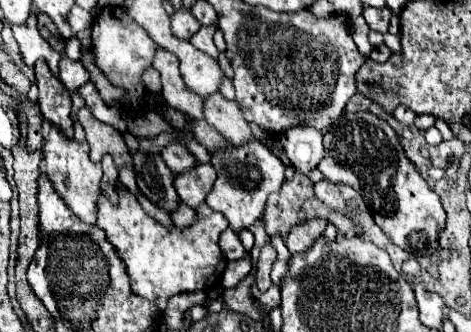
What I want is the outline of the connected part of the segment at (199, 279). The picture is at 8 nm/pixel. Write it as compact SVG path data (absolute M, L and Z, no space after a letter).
M120 189L118 203L110 203L104 193L98 197L96 227L104 229L106 239L124 261L132 293L152 301L160 311L166 309L168 299L174 295L196 289L210 291L222 281L228 261L218 247L218 237L228 227L228 219L220 211L210 209L206 203L196 207L196 221L188 229L174 227L174 231L170 231L166 225L146 215L138 199L128 189Z

